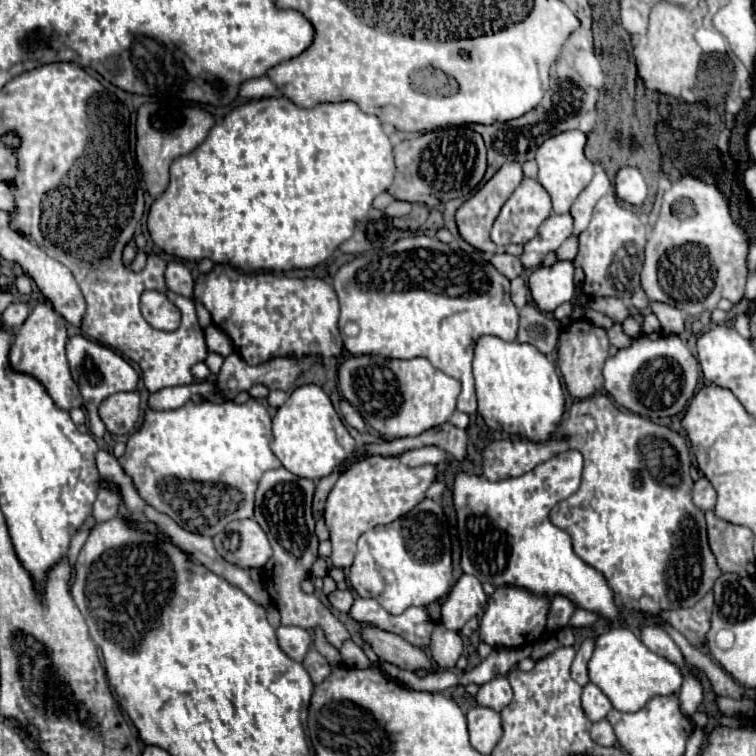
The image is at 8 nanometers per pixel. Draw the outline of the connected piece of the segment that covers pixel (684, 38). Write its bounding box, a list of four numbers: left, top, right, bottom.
[630,2,702,98]

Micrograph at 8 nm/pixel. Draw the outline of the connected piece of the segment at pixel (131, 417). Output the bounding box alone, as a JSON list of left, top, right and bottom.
[98,392,140,434]

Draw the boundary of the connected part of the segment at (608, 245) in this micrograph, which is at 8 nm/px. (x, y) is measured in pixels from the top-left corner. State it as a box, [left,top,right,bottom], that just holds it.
[572,192,646,300]

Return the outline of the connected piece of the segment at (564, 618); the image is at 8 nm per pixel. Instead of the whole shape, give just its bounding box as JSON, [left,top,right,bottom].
[546,596,574,630]

